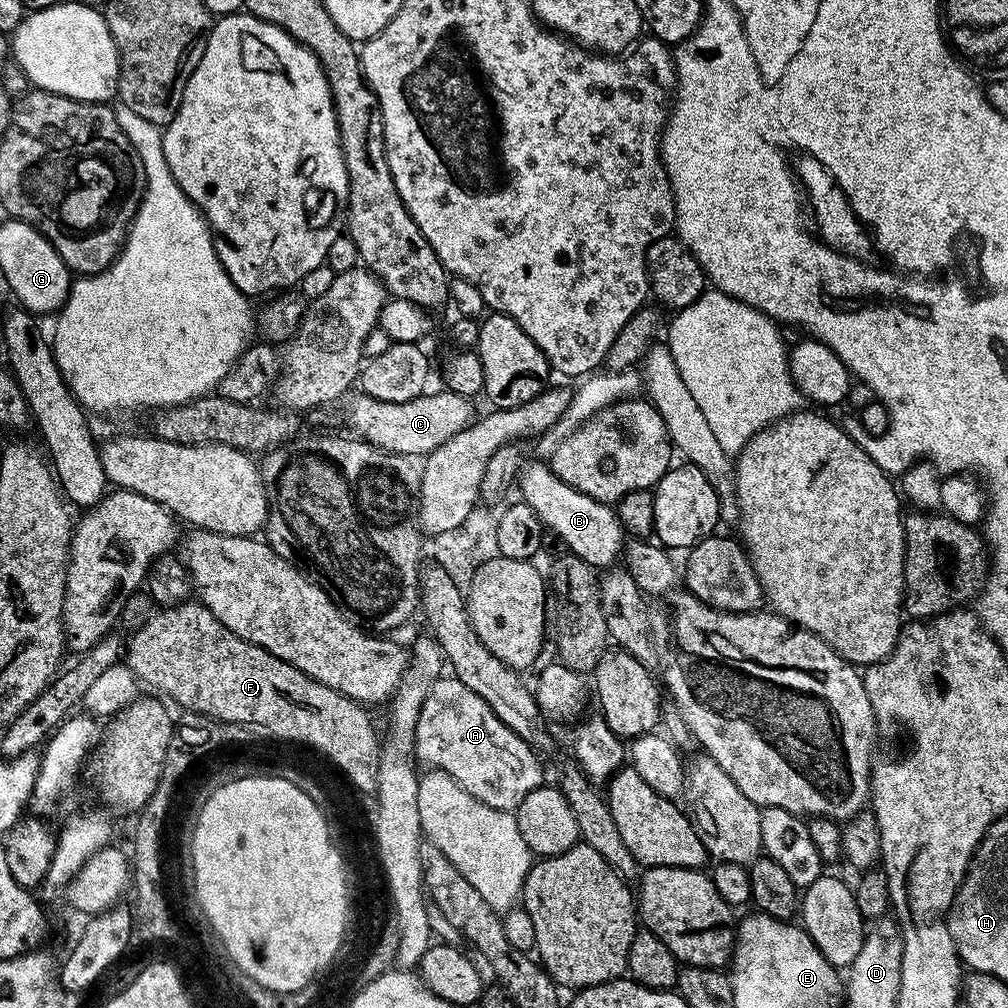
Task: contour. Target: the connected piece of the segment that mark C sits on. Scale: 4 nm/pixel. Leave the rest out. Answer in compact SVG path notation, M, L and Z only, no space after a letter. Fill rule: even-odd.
M352 390L343 397L344 416L355 435L366 444L392 452L396 456L427 458L442 442L450 442L454 434L466 430L474 419L473 401L462 394L439 390L431 396L425 394L410 402L378 402L370 394Z

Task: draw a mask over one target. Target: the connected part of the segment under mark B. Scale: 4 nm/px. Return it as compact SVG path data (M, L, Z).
M525 463L518 473L518 485L524 495L521 496L523 503L528 504L534 514L538 514L547 531L562 538L565 549L571 555L582 558L597 570L615 565L626 540L615 511L609 505L601 504L599 500L566 486L566 482L552 473L547 463L536 463L540 464Z

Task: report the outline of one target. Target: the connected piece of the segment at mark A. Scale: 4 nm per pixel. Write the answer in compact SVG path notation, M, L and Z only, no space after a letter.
M441 675L439 680L434 682L434 686L430 686L430 694L426 694L426 702L420 710L420 717L416 719L416 735L414 737L414 756L421 760L422 763L428 764L424 766L431 766L437 771L442 771L450 774L451 777L459 783L460 786L466 790L467 793L474 795L480 802L484 802L492 809L500 809L503 812L515 811L521 800L526 794L530 794L534 789L541 787L544 780L542 780L542 766L537 758L539 756L526 741L514 734L512 730L504 722L502 722L492 710L486 706L486 702L482 702L482 698L478 698L478 694L474 694L474 690L466 690L466 686L462 686L462 682L453 678L451 675Z

